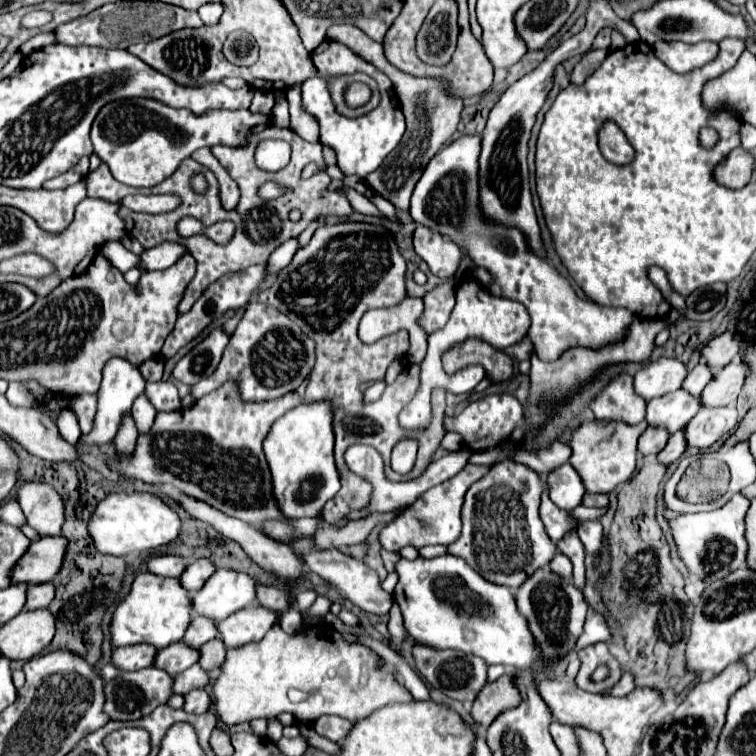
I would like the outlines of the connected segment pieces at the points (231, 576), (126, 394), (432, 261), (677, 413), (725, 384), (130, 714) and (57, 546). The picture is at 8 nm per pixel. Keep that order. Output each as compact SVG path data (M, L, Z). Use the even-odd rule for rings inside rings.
M230 568L216 570L208 584L204 584L194 596L192 606L196 614L212 618L216 622L256 602L256 580L246 572Z
M118 356L112 358L112 360L108 360L108 364L102 370L102 386L98 390L96 424L94 424L94 430L90 434L86 434L86 436L80 438L80 444L106 444L108 440L112 440L114 434L116 434L116 430L118 430L120 418L126 412L130 412L136 396L144 392L144 386L146 386L146 380L142 378L138 366L134 366L128 360L118 358Z
M418 226L414 232L414 250L430 266L432 274L438 278L452 278L458 272L462 252L440 232L426 226Z
M684 388L670 392L668 396L660 396L648 402L646 406L646 420L650 426L664 426L670 432L676 432L700 412L702 404L698 396L684 392Z
M740 358L718 370L702 392L704 406L728 406L740 396L744 380L748 378L748 364Z
M142 668L136 672L120 672L114 680L104 684L106 692L106 704L104 712L112 720L138 720L154 712L158 706L166 704L168 698L172 696L172 678L168 672L160 668Z
M44 536L38 542L32 542L24 558L16 564L12 572L12 582L50 582L64 564L66 546L68 540L64 540L64 536Z

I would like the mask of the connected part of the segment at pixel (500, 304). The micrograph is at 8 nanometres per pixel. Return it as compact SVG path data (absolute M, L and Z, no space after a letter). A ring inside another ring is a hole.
M464 274L462 286L456 288L456 306L452 310L452 316L450 316L448 324L442 330L436 330L436 332L428 335L426 358L420 364L420 368L422 368L420 390L412 398L412 402L400 412L400 416L398 416L400 428L404 428L408 432L418 432L428 427L432 419L431 392L434 386L444 386L444 390L454 392L454 394L468 394L484 378L484 368L480 368L478 364L472 364L472 366L468 366L468 368L464 368L462 372L456 372L456 374L446 374L444 372L442 354L452 344L458 344L466 338L482 338L488 344L494 344L496 348L504 350L504 348L521 341L526 336L530 324L530 316L524 305L500 296L492 296L490 292L486 292L486 288L476 284L472 274ZM426 404L429 406L429 412L418 412L418 408L422 408L422 406L426 408Z

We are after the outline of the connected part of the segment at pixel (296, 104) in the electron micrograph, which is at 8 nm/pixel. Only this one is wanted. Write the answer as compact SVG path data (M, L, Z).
M294 84L292 88L286 90L286 100L290 104L290 130L294 130L306 142L318 142L320 124L316 124L316 120L308 112L304 112L300 84Z

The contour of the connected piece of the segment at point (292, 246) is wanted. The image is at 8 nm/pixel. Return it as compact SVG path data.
M298 238L286 240L286 242L268 258L268 262L272 262L272 264L270 264L270 274L276 274L280 268L284 268L284 266L292 260L292 256L296 254L296 250L298 250Z

